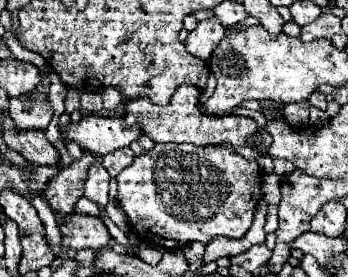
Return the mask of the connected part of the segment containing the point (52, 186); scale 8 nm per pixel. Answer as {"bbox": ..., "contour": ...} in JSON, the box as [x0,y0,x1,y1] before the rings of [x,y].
{"bbox":[43,152,97,214],"contour":[[[83,152],[81,160],[75,160],[69,168],[63,168],[61,174],[49,182],[43,196],[55,214],[71,214],[75,210],[77,200],[83,196],[87,168],[93,160],[97,160],[97,156]]]}

